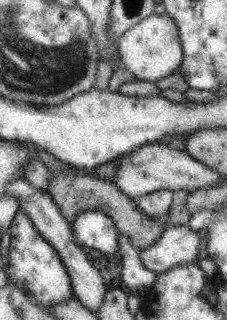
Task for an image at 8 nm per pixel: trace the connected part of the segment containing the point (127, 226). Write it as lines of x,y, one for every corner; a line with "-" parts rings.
48,171
48,186
46,193
53,199
53,203
58,207
62,218
66,220
68,227
72,226
74,218
80,214
80,212
86,212
87,210
98,211
104,216
108,217
112,222
117,231
125,235
129,239
129,243
132,244
137,250
144,249
149,245
152,245
161,235
165,225
158,225
149,216
142,214
136,207
135,201
131,200
126,194
123,194
112,182
108,180
102,180
96,176
89,176
79,171
77,174
74,172
56,172
52,173

